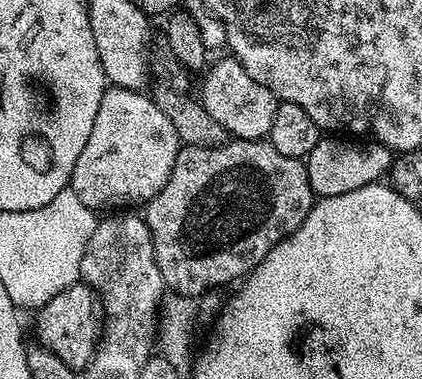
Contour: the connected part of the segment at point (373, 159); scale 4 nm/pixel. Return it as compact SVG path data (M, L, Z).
M335 134L324 135L305 157L309 186L316 197L330 198L361 190L361 186L378 184L392 171L393 153L373 138L340 138Z

